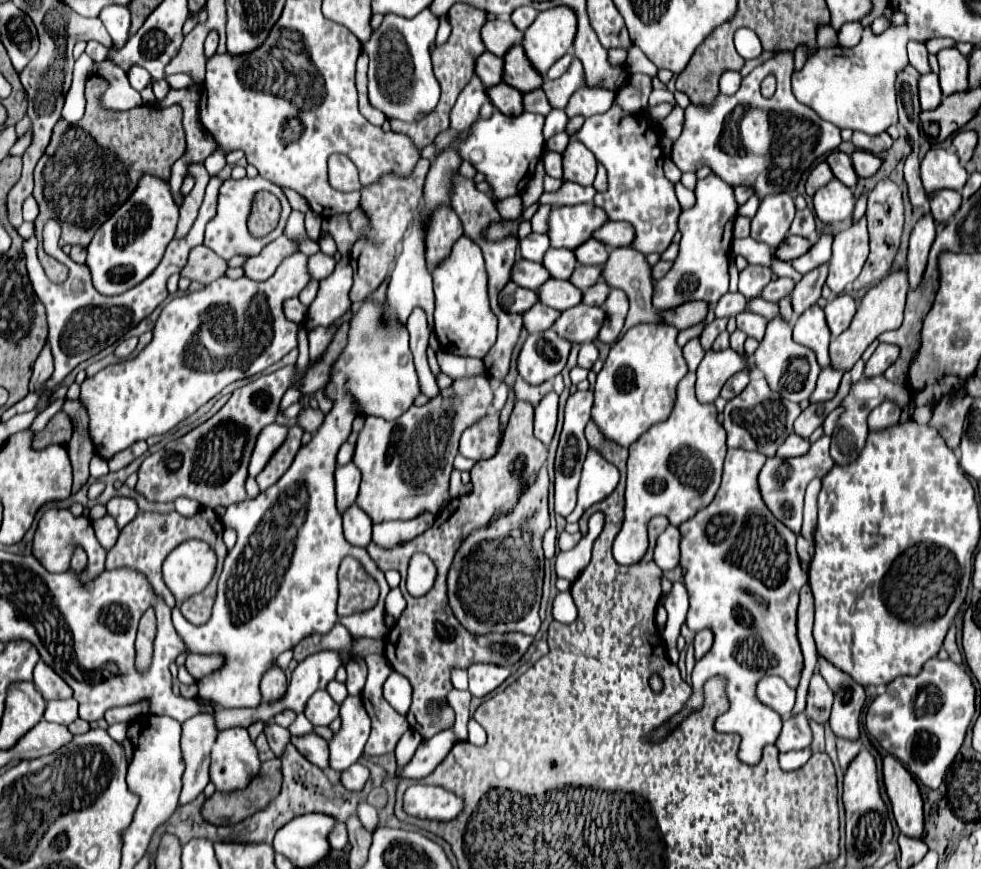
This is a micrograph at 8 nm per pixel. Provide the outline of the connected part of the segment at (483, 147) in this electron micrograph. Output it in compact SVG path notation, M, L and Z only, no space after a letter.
M495 111L489 119L479 119L471 125L469 137L461 143L457 141L455 147L465 161L487 175L495 191L495 199L503 199L507 195L519 195L529 179L535 175L535 167L543 155L545 139L543 139L543 115L535 113L521 113L519 117L509 117Z

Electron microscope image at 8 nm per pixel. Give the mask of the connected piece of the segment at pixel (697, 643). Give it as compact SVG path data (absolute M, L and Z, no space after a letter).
M699 631L693 642L695 659L699 661L711 649L711 645L713 645L713 633L711 631Z

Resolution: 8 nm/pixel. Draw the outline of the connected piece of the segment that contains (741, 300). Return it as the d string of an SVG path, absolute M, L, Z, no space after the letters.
M725 293L715 305L713 313L717 317L733 317L733 315L743 313L745 309L747 309L747 299L741 293Z

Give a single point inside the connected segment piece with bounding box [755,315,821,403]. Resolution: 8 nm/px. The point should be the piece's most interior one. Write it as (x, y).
(791, 369)

